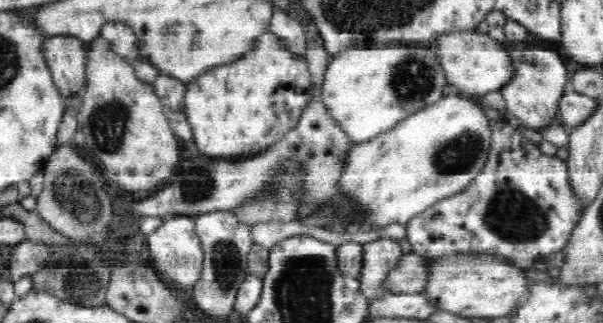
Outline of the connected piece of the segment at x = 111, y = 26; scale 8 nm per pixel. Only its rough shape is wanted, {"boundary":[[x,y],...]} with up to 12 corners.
{"boundary":[[109,23],[100,35],[110,49],[133,65],[140,47],[131,27]]}

